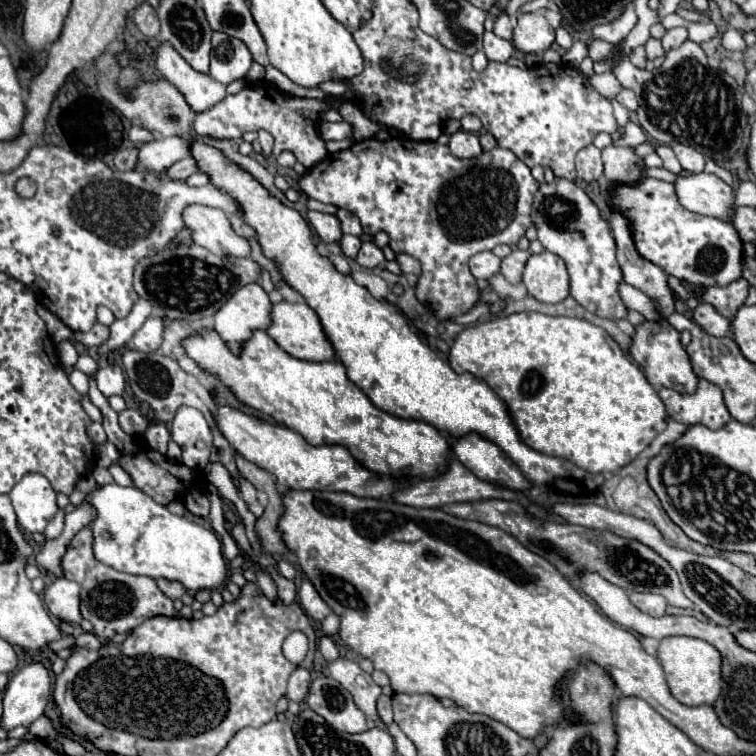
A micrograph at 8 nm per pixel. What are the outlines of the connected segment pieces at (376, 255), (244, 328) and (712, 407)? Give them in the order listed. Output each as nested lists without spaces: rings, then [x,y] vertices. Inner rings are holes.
[[[363,242],[359,254],[357,254],[357,264],[363,266],[363,268],[375,268],[375,266],[381,266],[385,262],[385,256],[381,252],[381,248],[375,244],[375,242]]]
[[[247,284],[239,288],[215,314],[215,330],[227,342],[233,354],[239,354],[239,348],[249,340],[253,330],[267,330],[271,324],[269,318],[271,300],[269,294],[257,284]]]
[[[699,380],[695,394],[681,394],[671,388],[661,388],[659,398],[663,400],[667,414],[681,424],[703,424],[711,430],[725,426],[731,420],[729,410],[725,408],[723,394],[717,384]]]

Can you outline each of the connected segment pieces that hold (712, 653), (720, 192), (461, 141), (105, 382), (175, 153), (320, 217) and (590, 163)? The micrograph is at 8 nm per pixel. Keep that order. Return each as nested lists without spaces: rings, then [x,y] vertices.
[[[671,636],[659,642],[657,660],[665,670],[671,694],[685,706],[713,704],[721,692],[721,654],[707,642],[687,636]]]
[[[681,170],[673,182],[681,206],[703,216],[731,220],[733,214],[733,188],[721,178],[707,172]]]
[[[465,130],[451,134],[449,148],[457,158],[475,158],[475,156],[481,154],[479,136],[473,134],[473,132],[465,132]]]
[[[109,364],[104,368],[99,368],[95,374],[95,382],[99,386],[99,390],[105,396],[113,396],[113,394],[123,394],[125,390],[125,378],[121,368],[115,364]]]
[[[171,136],[159,142],[143,144],[139,148],[139,164],[153,172],[165,172],[173,162],[189,156],[189,140]]]
[[[309,212],[309,222],[311,226],[317,230],[319,238],[323,242],[339,242],[343,232],[341,232],[341,224],[337,224],[337,216],[335,214],[323,214],[323,212]]]
[[[593,144],[583,148],[577,154],[577,174],[579,178],[583,178],[585,182],[593,182],[599,180],[603,174],[603,162],[601,162],[601,150],[595,148]]]

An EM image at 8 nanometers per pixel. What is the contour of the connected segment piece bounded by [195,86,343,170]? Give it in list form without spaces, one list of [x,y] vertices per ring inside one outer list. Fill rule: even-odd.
[[[243,88],[239,94],[227,94],[221,102],[217,102],[213,108],[199,112],[195,118],[195,132],[197,136],[213,136],[213,138],[231,138],[237,140],[243,136],[243,132],[259,132],[267,130],[275,138],[273,156],[279,156],[281,152],[289,150],[295,154],[295,158],[311,170],[317,162],[321,162],[327,156],[325,142],[321,140],[317,132],[317,122],[323,112],[329,108],[339,110],[341,108],[339,96],[329,96],[325,100],[317,98],[295,98],[285,96],[279,88]]]

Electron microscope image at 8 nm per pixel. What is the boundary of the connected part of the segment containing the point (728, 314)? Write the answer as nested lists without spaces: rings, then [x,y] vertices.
[[[735,280],[729,286],[721,288],[721,286],[699,286],[701,290],[701,300],[707,304],[713,304],[713,308],[717,308],[717,312],[721,312],[721,316],[725,318],[733,318],[737,308],[745,302],[747,298],[747,280]]]

